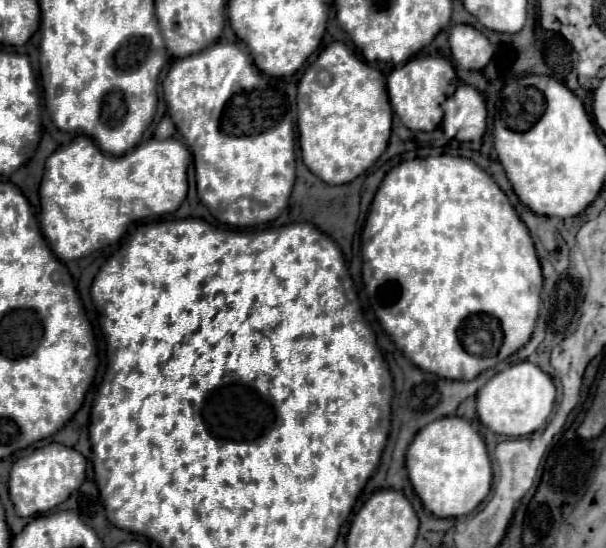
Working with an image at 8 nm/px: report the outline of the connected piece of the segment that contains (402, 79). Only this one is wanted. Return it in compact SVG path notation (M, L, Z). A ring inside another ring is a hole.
M439 56L411 58L403 68L395 68L387 78L387 90L394 114L409 130L435 130L443 120L441 104L455 92L459 78L451 62Z

